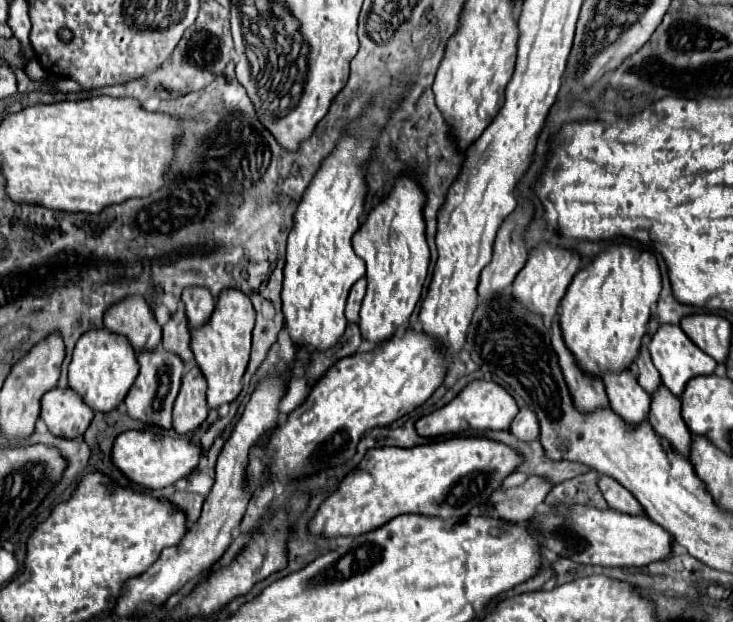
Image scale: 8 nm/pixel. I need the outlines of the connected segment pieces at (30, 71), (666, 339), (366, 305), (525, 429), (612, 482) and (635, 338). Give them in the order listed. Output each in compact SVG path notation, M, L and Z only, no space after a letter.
M32 59L25 67L25 72L31 80L41 80L47 77L46 72L43 70L37 59Z
M661 324L659 330L653 334L651 338L651 344L649 344L649 352L653 356L653 364L655 368L659 370L661 374L661 380L663 384L675 394L679 396L681 390L685 390L685 384L695 378L695 376L701 376L701 374L713 374L717 362L705 354L701 348L697 348L689 336L675 324Z
M403 174L395 180L389 196L367 214L357 236L353 236L353 248L367 268L367 294L361 306L359 328L373 344L391 338L397 326L409 326L409 316L421 298L429 268L429 246L423 220L425 200L425 192L415 176Z
M521 408L511 424L511 434L515 434L519 440L525 440L525 442L539 438L537 416L529 408Z
M601 476L599 490L603 492L605 500L609 502L609 506L613 510L625 512L625 514L637 514L637 512L641 512L641 504L637 502L637 498L627 488L623 488L621 484L617 484L615 478Z
M611 244L581 268L573 276L559 310L563 338L577 364L593 376L601 376L607 370L629 368L647 332L651 306L657 304L659 292L661 272L651 250Z

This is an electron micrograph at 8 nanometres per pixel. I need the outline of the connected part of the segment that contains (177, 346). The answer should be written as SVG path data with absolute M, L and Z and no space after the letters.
M179 304L177 312L171 314L167 324L163 326L163 346L165 346L165 350L179 354L187 366L193 366L195 360L193 360L193 352L189 348L189 340L191 340L189 320L185 318L183 304Z

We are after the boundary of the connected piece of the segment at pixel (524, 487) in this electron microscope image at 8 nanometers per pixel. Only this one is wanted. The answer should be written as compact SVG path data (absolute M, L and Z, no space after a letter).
M529 476L521 486L509 488L507 498L495 504L499 518L507 522L527 522L535 514L535 506L545 500L553 484L541 476Z

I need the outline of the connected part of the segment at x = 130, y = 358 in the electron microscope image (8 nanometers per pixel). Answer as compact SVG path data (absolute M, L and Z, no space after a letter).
M105 328L89 330L81 334L75 344L73 360L69 364L69 386L81 394L81 398L99 412L109 412L117 408L127 396L139 374L139 364L133 346L121 338L121 334L109 334Z

